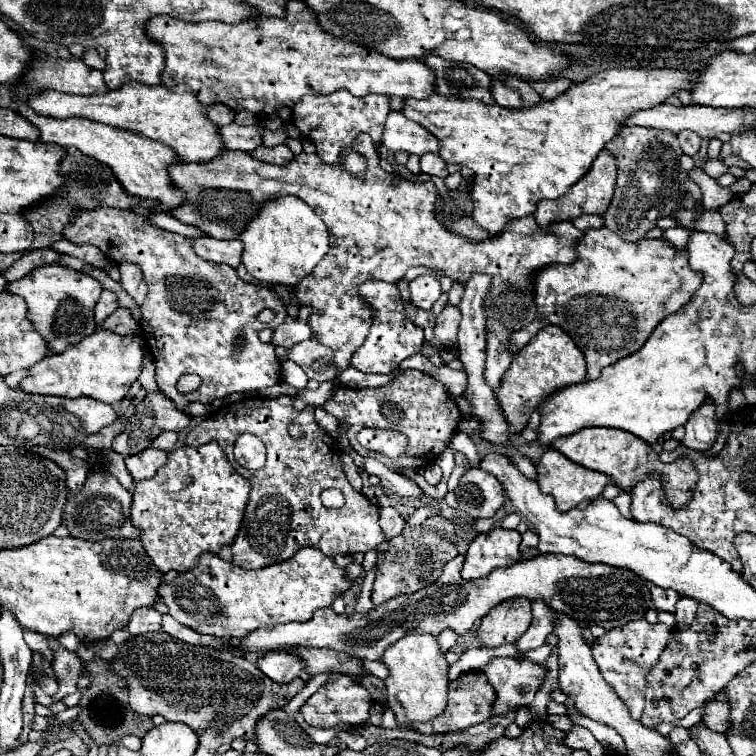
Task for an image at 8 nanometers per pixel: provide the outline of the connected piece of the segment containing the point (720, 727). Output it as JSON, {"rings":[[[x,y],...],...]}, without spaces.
{"rings":[[[719,692],[705,704],[703,724],[713,732],[725,734],[729,730],[729,708],[731,708],[729,696],[725,696],[725,692]]]}

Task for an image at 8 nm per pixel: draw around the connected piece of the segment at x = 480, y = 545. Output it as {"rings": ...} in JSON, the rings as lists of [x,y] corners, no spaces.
{"rings":[[[493,528],[487,534],[477,534],[465,554],[461,576],[465,580],[477,580],[497,566],[511,566],[521,556],[519,544],[521,534],[517,530]]]}

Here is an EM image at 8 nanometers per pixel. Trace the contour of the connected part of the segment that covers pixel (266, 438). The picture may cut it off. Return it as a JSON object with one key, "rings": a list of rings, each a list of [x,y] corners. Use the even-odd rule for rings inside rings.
{"rings":[[[289,396],[277,398],[245,398],[239,402],[225,404],[197,426],[191,428],[185,442],[187,446],[203,446],[217,440],[225,450],[233,468],[251,482],[251,494],[245,510],[241,530],[233,542],[233,564],[245,570],[259,570],[271,564],[285,562],[295,556],[297,550],[305,546],[315,546],[327,556],[337,554],[357,554],[377,550],[385,540],[379,526],[379,508],[369,502],[367,496],[353,490],[341,468],[341,446],[331,438],[313,418],[313,410],[303,412],[293,410],[293,400]],[[297,422],[305,430],[303,440],[293,440],[287,432],[289,424]],[[251,432],[267,448],[267,464],[261,470],[245,470],[233,458],[233,444],[243,434]],[[325,488],[337,488],[345,496],[345,506],[339,510],[329,510],[321,504],[319,494]]]}

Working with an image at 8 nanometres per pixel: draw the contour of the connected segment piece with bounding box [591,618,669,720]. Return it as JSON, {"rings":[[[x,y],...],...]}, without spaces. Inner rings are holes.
{"rings":[[[635,620],[621,628],[609,630],[605,636],[597,638],[597,646],[591,646],[593,658],[599,666],[599,672],[603,678],[617,690],[621,700],[629,706],[631,716],[635,720],[643,714],[643,702],[645,702],[645,676],[657,664],[657,658],[661,656],[661,650],[665,650],[665,642],[669,638],[669,628],[665,624],[649,624],[647,620]]]}

